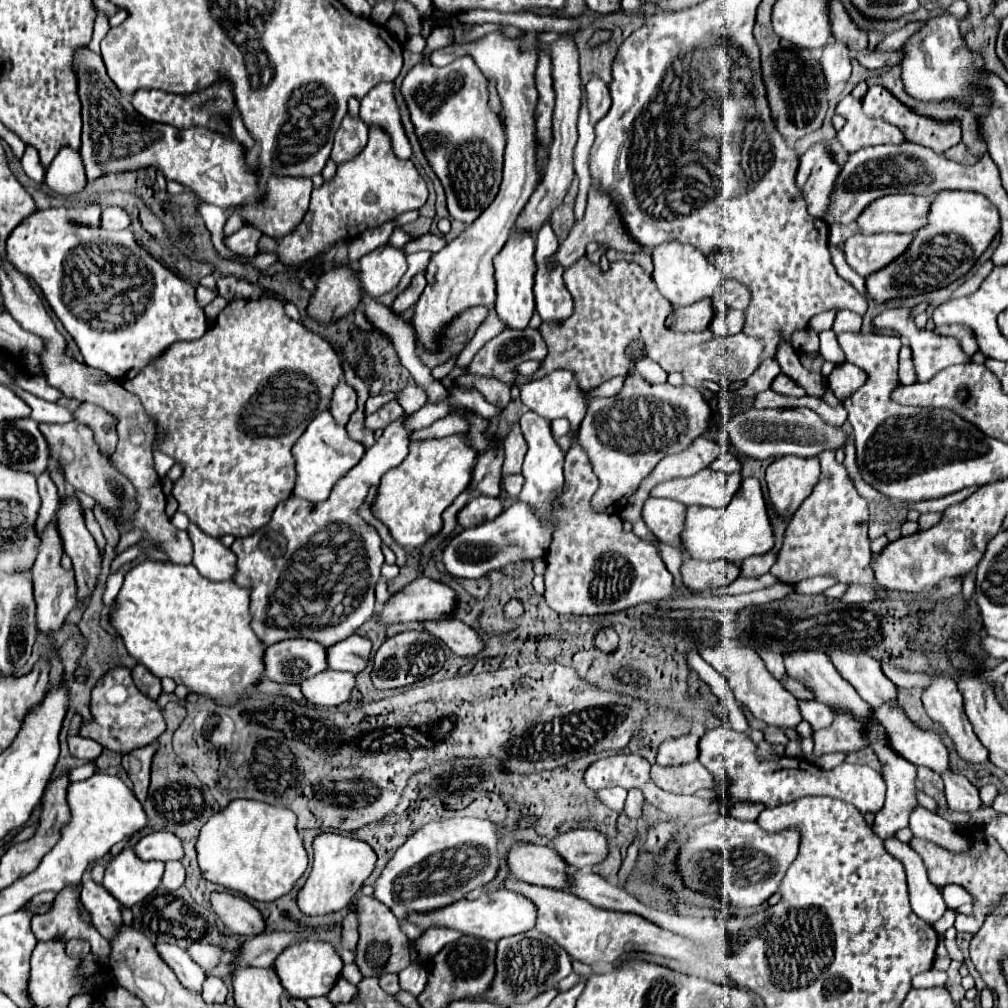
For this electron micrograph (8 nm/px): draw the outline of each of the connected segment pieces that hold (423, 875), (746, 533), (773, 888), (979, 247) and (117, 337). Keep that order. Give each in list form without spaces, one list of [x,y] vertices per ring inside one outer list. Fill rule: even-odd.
[[[462,817],[438,823],[428,823],[418,829],[386,863],[374,883],[374,899],[382,901],[398,919],[402,931],[410,941],[422,937],[422,927],[408,921],[412,913],[428,913],[464,899],[476,887],[490,883],[498,869],[498,841],[502,837],[492,821]]]
[[[754,477],[744,479],[728,507],[722,509],[700,507],[700,505],[688,507],[682,543],[686,545],[686,551],[690,553],[692,559],[706,559],[706,561],[714,559],[742,561],[752,555],[768,553],[774,547],[774,529],[768,517],[760,481]]]
[[[718,817],[714,823],[700,827],[686,843],[680,855],[680,871],[684,883],[692,889],[728,897],[736,907],[758,907],[778,891],[782,877],[798,857],[798,847],[800,833],[796,829],[768,833],[756,821]]]
[[[940,191],[932,199],[928,225],[914,235],[910,249],[878,273],[866,277],[868,295],[876,303],[942,289],[964,277],[1000,231],[998,209],[980,193]]]
[[[90,203],[86,207],[72,207],[72,209],[66,209],[66,207],[50,207],[50,209],[40,209],[36,213],[32,213],[30,217],[26,217],[26,221],[22,221],[22,225],[18,225],[18,229],[14,229],[6,241],[6,253],[8,253],[8,261],[20,271],[24,273],[26,277],[32,277],[44,297],[48,299],[50,307],[54,309],[54,313],[58,315],[58,319],[62,321],[62,325],[66,327],[66,331],[72,335],[72,339],[76,341],[76,345],[80,347],[82,355],[84,355],[84,363],[94,367],[94,369],[100,369],[104,373],[108,373],[110,377],[114,379],[122,379],[126,377],[128,371],[136,369],[144,369],[146,365],[150,365],[152,359],[158,359],[172,343],[176,341],[194,341],[194,339],[200,339],[204,333],[206,333],[206,317],[204,317],[204,309],[198,305],[196,301],[196,287],[182,281],[178,275],[174,275],[170,269],[166,269],[160,261],[156,261],[146,249],[142,249],[136,241],[134,241],[134,235],[130,229],[122,229],[122,231],[104,231],[100,227],[100,215],[102,215],[102,207],[100,203]]]

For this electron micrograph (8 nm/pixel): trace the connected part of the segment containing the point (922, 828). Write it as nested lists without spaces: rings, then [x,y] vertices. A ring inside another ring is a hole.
[[[916,805],[910,811],[910,829],[912,829],[914,837],[934,841],[936,845],[942,845],[944,849],[950,849],[954,853],[960,853],[968,847],[966,837],[962,835],[962,831],[956,825],[952,825],[946,819],[938,817],[936,813],[924,809],[922,805]]]

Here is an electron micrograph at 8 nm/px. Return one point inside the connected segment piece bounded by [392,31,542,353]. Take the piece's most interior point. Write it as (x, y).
(461, 276)

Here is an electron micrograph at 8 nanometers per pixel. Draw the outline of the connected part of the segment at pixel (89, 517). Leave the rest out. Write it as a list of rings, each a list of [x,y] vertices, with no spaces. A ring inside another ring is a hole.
[[[83,509],[83,513],[84,513],[84,517],[85,517],[86,527],[90,531],[90,533],[92,534],[94,539],[96,540],[97,545],[100,549],[100,553],[101,553],[102,557],[104,557],[104,555],[105,555],[104,547],[106,545],[106,539],[103,535],[100,525],[98,524],[97,520],[94,516],[93,510]]]

